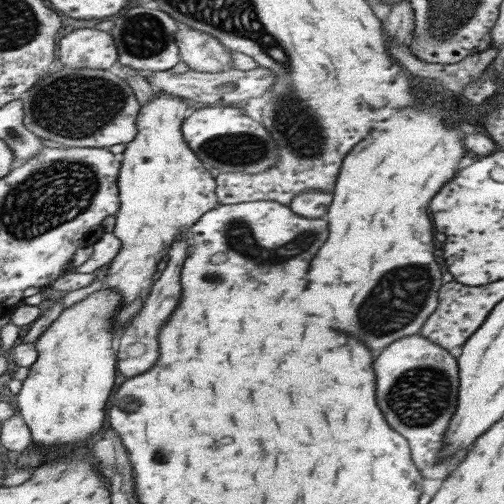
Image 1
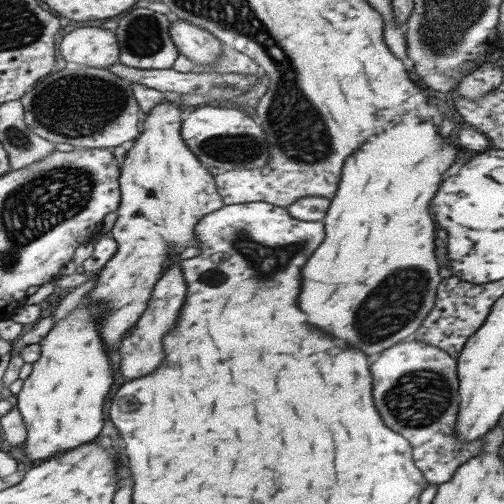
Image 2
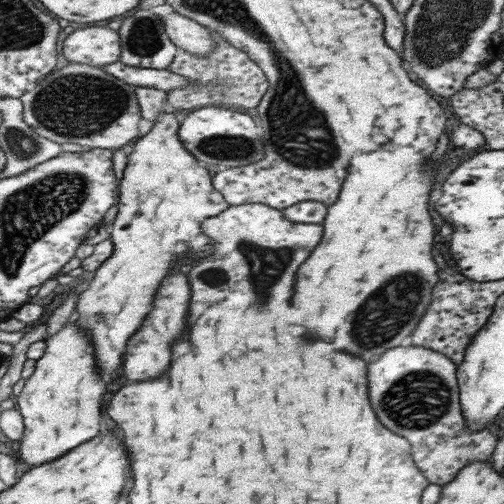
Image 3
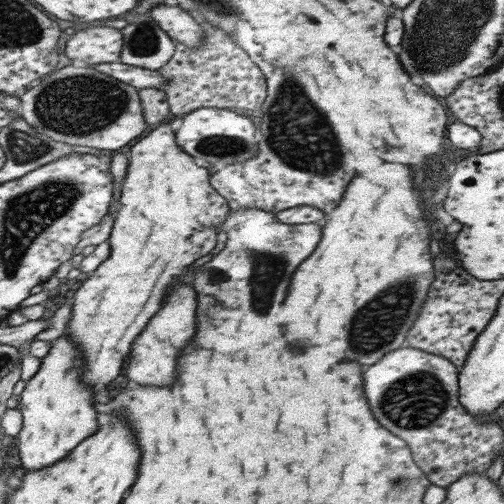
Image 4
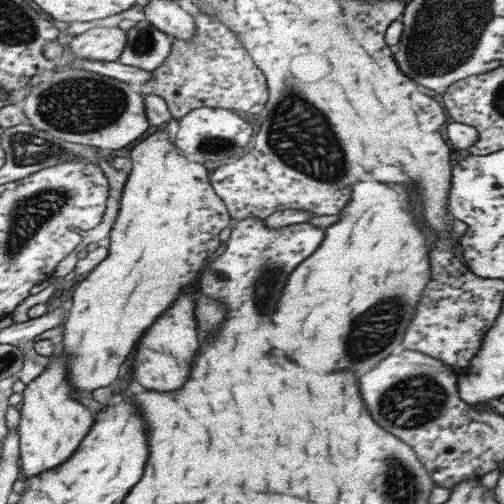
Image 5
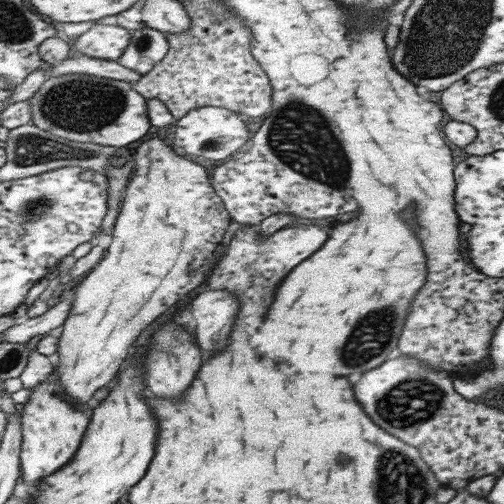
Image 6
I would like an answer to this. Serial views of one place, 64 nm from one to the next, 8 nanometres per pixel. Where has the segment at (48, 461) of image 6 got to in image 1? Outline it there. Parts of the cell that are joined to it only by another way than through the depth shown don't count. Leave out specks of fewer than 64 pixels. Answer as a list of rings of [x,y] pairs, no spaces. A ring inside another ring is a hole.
[[[117,290],[91,292],[65,308],[33,342],[37,360],[31,364],[23,388],[17,392],[15,410],[31,430],[31,440],[41,454],[47,454],[49,448],[81,442],[99,432],[105,418],[103,406],[111,394],[117,370],[111,338],[121,302]]]

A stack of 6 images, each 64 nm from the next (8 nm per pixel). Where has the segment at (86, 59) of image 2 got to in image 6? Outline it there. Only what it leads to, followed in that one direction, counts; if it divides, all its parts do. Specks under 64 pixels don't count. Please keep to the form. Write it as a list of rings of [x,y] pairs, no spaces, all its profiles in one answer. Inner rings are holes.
[[[91,26],[85,34],[73,38],[73,48],[81,56],[89,56],[95,60],[111,60],[117,62],[119,56],[129,46],[131,32],[123,30],[119,26]]]

